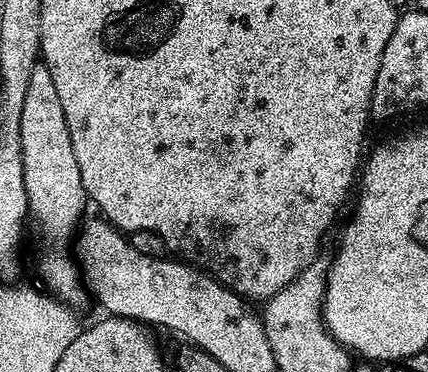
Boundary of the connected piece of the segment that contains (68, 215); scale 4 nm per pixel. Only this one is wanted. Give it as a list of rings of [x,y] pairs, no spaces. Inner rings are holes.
[[[39,64],[32,68],[32,76],[28,76],[28,89],[24,95],[24,109],[20,112],[20,152],[22,153],[22,167],[24,168],[24,188],[26,189],[26,205],[28,207],[29,217],[32,222],[38,225],[38,230],[43,234],[42,251],[38,254],[38,274],[42,277],[41,285],[55,298],[62,302],[63,305],[71,308],[79,308],[85,302],[88,302],[88,291],[86,284],[82,280],[82,271],[75,259],[66,251],[66,245],[71,245],[72,239],[75,237],[76,231],[79,229],[80,223],[83,221],[86,206],[88,207],[88,199],[86,197],[86,189],[84,188],[84,180],[80,180],[80,164],[76,164],[76,152],[72,152],[72,136],[68,136],[68,120],[64,120],[64,104],[60,104],[60,96],[56,93],[56,84],[52,81],[52,72],[48,72],[45,64]]]

